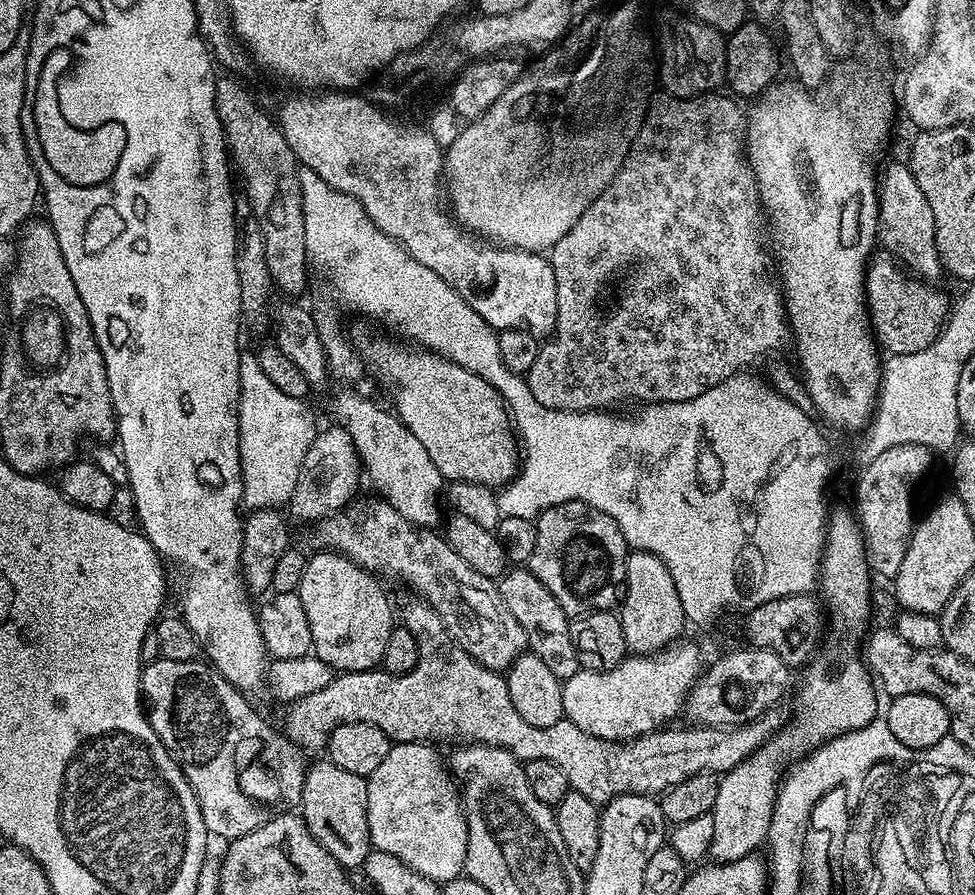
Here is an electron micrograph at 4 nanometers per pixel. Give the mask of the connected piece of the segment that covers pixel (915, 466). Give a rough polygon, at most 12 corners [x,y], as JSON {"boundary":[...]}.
{"boundary":[[890,446],[863,465],[854,512],[869,569],[896,577],[912,487],[932,449]]}

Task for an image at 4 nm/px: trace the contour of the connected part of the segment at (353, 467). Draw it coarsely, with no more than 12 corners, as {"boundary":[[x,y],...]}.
{"boundary":[[343,426],[317,431],[290,509],[319,522],[362,480]]}

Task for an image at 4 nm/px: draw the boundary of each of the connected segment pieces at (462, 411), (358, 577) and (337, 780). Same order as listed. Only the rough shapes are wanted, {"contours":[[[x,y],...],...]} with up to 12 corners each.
{"contours":[[[388,336],[354,347],[445,481],[518,471],[504,400]],[[308,556],[298,593],[312,652],[373,671],[394,627],[373,573]],[[321,758],[304,824],[345,870],[373,847],[365,777]]]}

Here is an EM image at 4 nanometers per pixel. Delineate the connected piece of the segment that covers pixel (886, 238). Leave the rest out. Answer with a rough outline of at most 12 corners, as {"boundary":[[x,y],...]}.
{"boundary":[[926,194],[878,196],[883,251],[924,282],[942,265]]}

